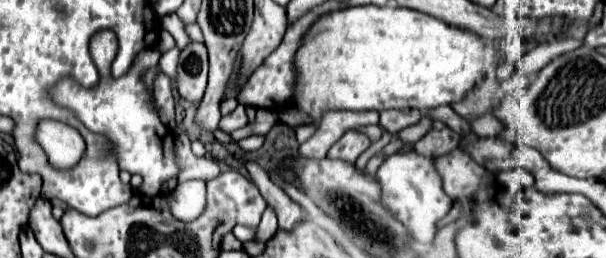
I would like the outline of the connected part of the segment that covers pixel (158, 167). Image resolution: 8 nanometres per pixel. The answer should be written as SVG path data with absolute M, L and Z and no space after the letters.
M146 49L138 55L136 65L130 69L128 75L120 79L110 79L96 89L80 89L74 81L64 79L54 89L54 99L58 105L68 107L76 113L76 117L94 133L106 135L116 145L118 165L120 169L130 171L132 175L140 175L144 179L144 185L148 191L144 195L158 195L160 187L172 179L178 177L180 165L176 159L176 147L174 147L174 135L170 131L170 143L166 143L168 127L158 119L158 115L152 111L150 97L146 93L144 83L140 81L140 75L144 69L156 65L160 59L158 49Z

